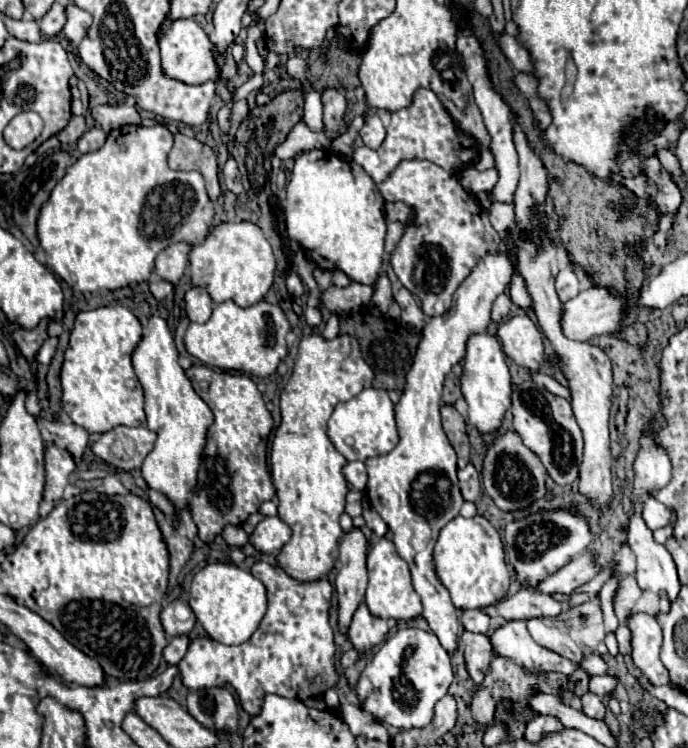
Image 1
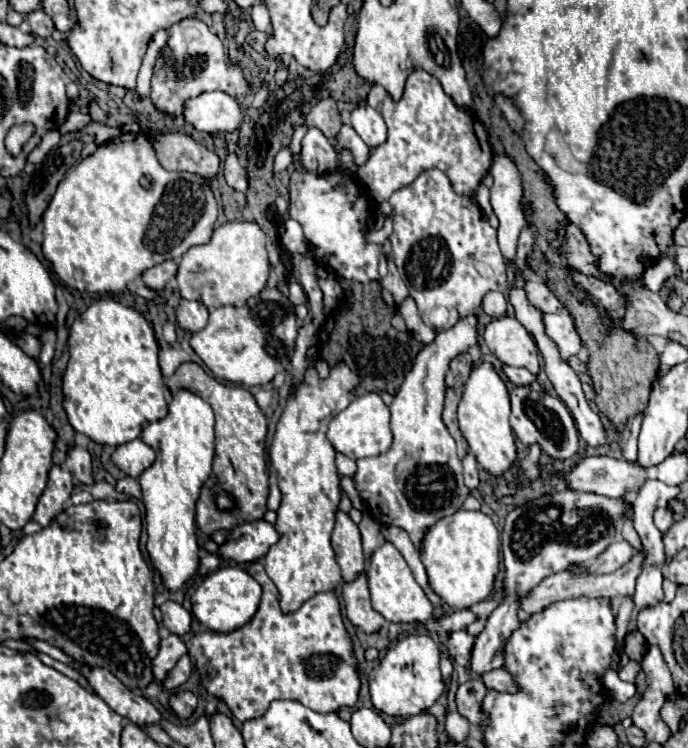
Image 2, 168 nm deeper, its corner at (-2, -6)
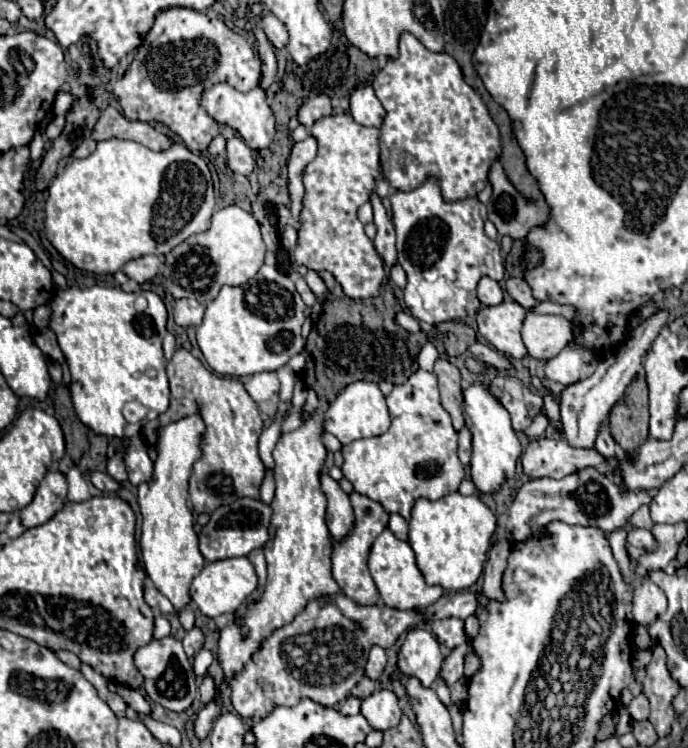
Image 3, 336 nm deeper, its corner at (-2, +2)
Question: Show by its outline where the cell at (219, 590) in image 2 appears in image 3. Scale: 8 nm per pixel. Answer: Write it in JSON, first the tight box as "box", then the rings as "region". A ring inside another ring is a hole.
{"box":[190,558,258,618],"region":[[[226,558],[220,562],[210,562],[202,568],[202,572],[190,584],[190,596],[204,616],[218,618],[222,614],[234,614],[256,590],[256,586],[258,586],[256,570],[248,558]]]}

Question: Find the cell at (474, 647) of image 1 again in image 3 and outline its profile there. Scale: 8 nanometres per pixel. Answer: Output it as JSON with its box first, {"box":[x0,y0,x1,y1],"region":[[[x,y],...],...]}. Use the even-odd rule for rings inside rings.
{"box":[430,618,466,650],"region":[[[444,618],[444,620],[434,620],[430,624],[432,632],[438,636],[440,644],[444,644],[448,650],[454,650],[462,642],[466,642],[466,630],[464,630],[464,620],[460,618]]]}

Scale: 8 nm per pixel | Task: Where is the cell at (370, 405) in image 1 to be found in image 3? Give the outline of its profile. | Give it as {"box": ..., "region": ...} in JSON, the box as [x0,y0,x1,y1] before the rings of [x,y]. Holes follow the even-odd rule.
{"box":[324,382,390,444],"region":[[[354,382],[348,384],[338,398],[330,404],[324,416],[324,430],[334,434],[342,444],[350,444],[360,438],[374,438],[386,434],[390,426],[390,414],[386,406],[386,398],[374,382]]]}

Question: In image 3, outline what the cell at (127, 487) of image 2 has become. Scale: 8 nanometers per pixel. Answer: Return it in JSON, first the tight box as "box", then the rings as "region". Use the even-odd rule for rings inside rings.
{"box":[108,452,128,484],"region":[[[118,452],[114,458],[108,460],[108,474],[120,484],[128,482],[128,474],[126,474],[126,468],[124,468],[124,462],[122,462],[122,452]]]}

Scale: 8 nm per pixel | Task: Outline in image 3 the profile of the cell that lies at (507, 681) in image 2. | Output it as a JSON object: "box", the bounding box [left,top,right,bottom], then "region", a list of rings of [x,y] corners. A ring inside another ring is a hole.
{"box":[464,654,480,678],"region":[[[468,654],[468,658],[466,658],[466,666],[464,666],[464,676],[466,678],[472,678],[476,672],[480,670],[480,658],[476,656],[476,654]]]}

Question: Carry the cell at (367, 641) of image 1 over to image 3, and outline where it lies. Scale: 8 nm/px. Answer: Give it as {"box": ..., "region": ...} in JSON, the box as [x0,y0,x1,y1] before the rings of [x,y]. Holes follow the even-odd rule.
{"box":[332,492,388,606],"region":[[[358,492],[350,494],[350,500],[352,500],[356,522],[354,522],[354,530],[344,538],[342,544],[332,544],[334,546],[332,576],[334,576],[336,584],[340,586],[340,590],[350,600],[354,600],[358,606],[374,606],[374,604],[380,602],[380,594],[378,594],[376,584],[374,584],[374,580],[368,572],[368,554],[370,554],[370,548],[372,548],[372,542],[388,526],[388,514],[378,502],[372,502],[368,496],[362,496]]]}

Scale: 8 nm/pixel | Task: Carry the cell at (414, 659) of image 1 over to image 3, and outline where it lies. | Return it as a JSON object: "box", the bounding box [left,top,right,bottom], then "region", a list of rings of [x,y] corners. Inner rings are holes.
{"box":[390,628,444,688],"region":[[[412,628],[398,650],[398,662],[396,670],[390,674],[390,682],[418,678],[424,688],[430,688],[438,678],[442,662],[444,656],[432,632],[424,628]]]}

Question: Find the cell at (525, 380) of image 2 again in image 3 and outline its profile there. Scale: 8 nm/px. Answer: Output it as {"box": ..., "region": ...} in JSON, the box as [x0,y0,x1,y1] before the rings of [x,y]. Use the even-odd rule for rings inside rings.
{"box":[470,342,512,372],"region":[[[476,342],[476,344],[470,346],[470,352],[472,352],[472,356],[474,356],[476,360],[480,360],[482,364],[486,364],[486,366],[490,366],[490,368],[496,368],[496,370],[500,370],[500,372],[512,368],[510,358],[504,356],[504,354],[500,354],[498,350],[490,348],[488,344]]]}

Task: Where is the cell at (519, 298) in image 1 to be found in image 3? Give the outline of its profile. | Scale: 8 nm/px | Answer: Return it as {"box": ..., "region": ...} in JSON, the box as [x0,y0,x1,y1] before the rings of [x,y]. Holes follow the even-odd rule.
{"box":[594,424,616,458],"region":[[[604,424],[602,428],[600,428],[600,434],[596,436],[596,446],[594,446],[604,458],[612,458],[612,456],[616,456],[616,442],[614,442],[614,438],[612,438],[612,434],[610,434],[610,428]]]}

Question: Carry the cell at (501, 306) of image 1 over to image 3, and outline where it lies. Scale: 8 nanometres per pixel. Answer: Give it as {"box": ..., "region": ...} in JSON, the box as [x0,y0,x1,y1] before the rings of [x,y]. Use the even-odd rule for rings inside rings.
{"box":[478,276,502,306],"region":[[[484,276],[480,282],[478,282],[478,298],[484,306],[496,306],[502,302],[502,288],[496,280]]]}

